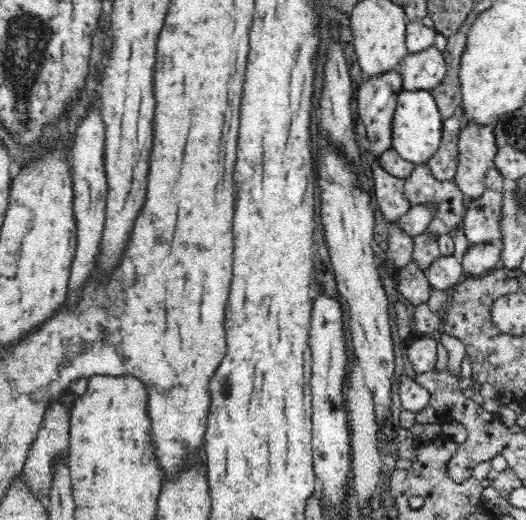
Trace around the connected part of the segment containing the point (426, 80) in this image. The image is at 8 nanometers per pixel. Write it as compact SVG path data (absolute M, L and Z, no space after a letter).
M434 46L420 52L408 53L399 62L398 71L406 91L432 90L443 81L446 74L446 61L443 54Z

